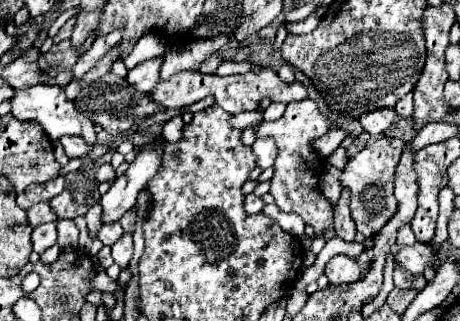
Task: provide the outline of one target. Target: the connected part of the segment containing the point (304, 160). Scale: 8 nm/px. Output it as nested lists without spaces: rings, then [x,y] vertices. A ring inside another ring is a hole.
[[[311,99],[289,103],[281,119],[263,121],[257,127],[257,137],[273,137],[279,147],[279,155],[273,165],[275,177],[271,179],[271,191],[269,191],[275,197],[275,205],[281,211],[291,211],[301,215],[301,219],[307,225],[311,225],[317,235],[321,235],[323,229],[333,227],[333,207],[317,185],[319,177],[323,175],[325,163],[309,147],[309,141],[325,135],[327,131],[329,131],[329,119],[319,111],[317,103]]]

